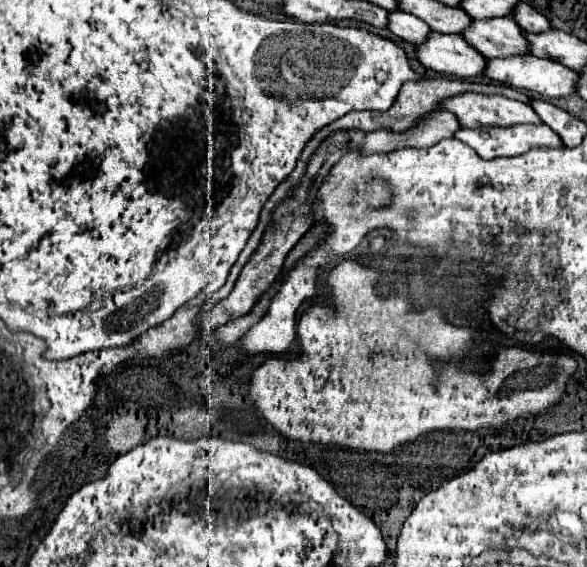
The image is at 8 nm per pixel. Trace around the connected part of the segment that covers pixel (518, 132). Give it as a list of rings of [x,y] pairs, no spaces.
[[[523,124],[495,130],[487,130],[487,126],[459,128],[455,138],[471,146],[485,160],[499,156],[519,156],[531,148],[563,148],[563,142],[557,138],[557,134],[543,124]]]

